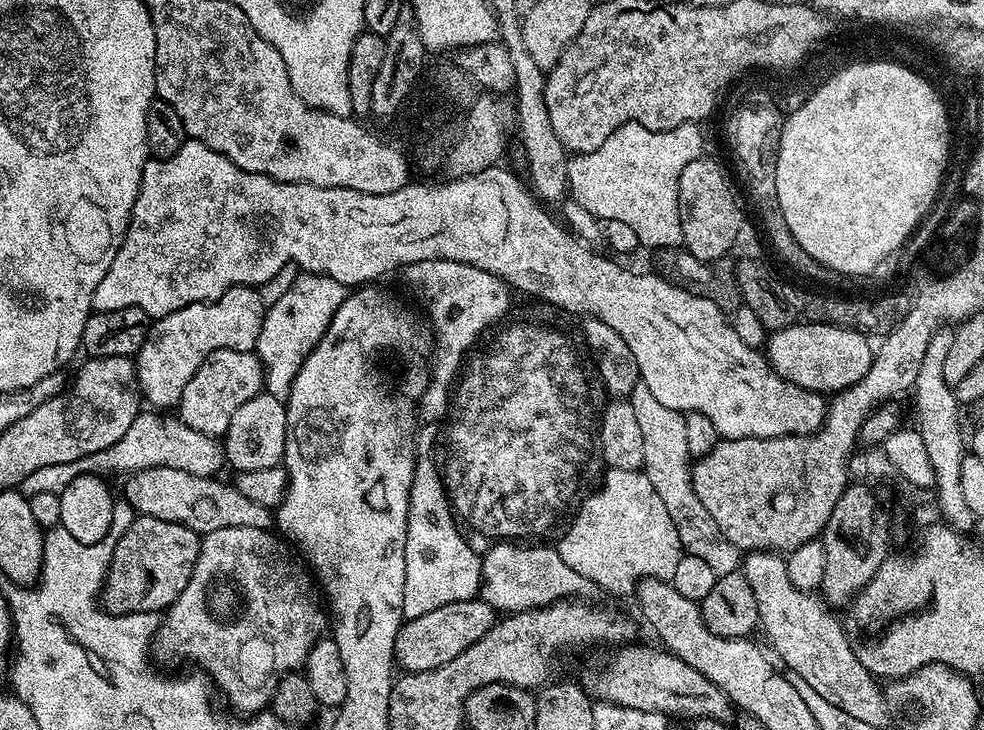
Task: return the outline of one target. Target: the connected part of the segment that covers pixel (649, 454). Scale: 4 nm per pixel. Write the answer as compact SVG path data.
M642 383L636 385L630 399L642 430L642 447L646 449L642 471L650 478L650 486L654 486L658 498L666 502L674 530L678 530L681 549L689 556L706 561L716 577L737 571L742 564L741 549L733 546L722 530L718 530L714 518L710 518L706 506L698 502L698 494L694 494L693 461L686 450L685 413L670 410L670 406L662 406L662 402L658 402L658 398L654 398L654 394L650 394L650 390Z

